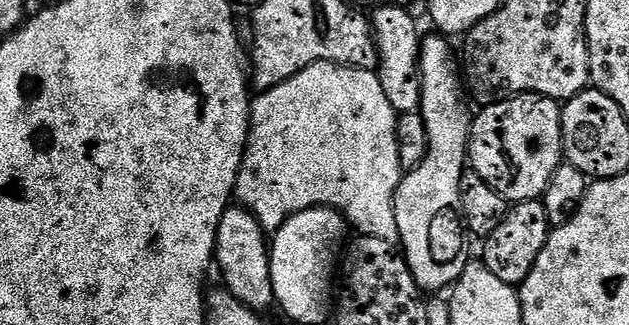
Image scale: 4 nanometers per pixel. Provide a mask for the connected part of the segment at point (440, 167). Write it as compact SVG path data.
M424 35L419 46L419 76L423 79L423 97L419 106L429 134L429 150L421 166L406 173L395 191L401 252L417 286L427 294L442 293L439 291L457 283L467 268L467 256L463 253L465 225L459 211L459 183L469 164L467 143L471 140L473 119L456 49L455 52L451 49L446 35L434 35Z

